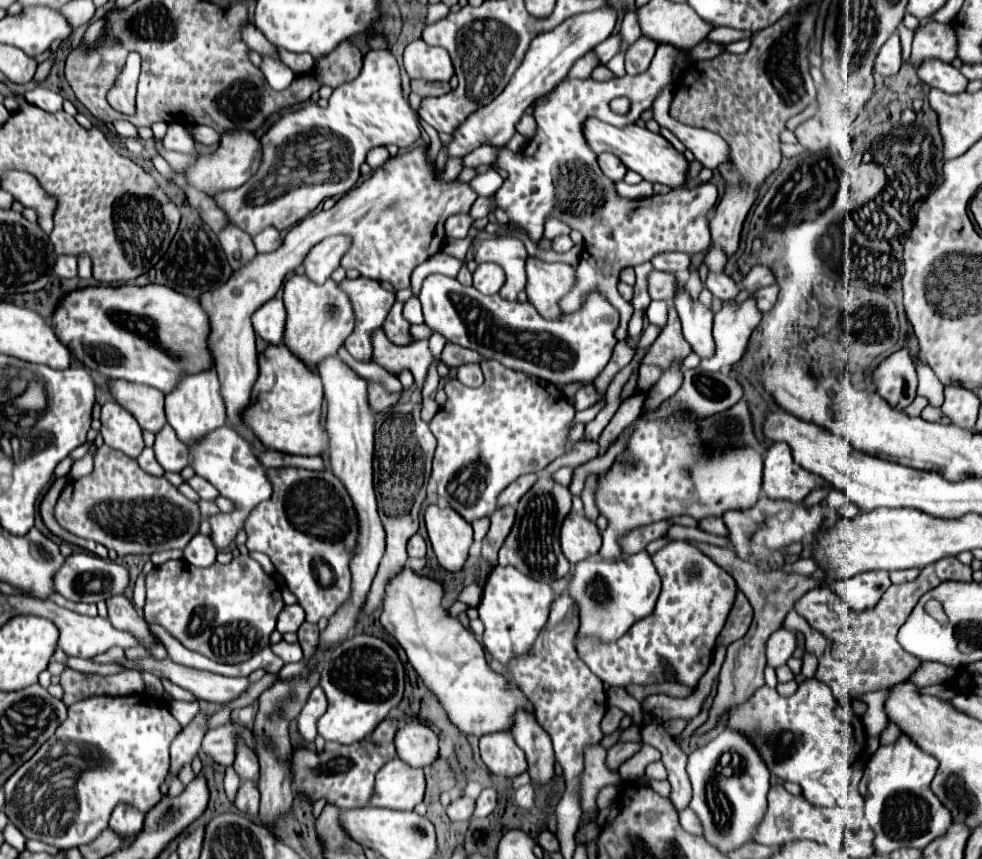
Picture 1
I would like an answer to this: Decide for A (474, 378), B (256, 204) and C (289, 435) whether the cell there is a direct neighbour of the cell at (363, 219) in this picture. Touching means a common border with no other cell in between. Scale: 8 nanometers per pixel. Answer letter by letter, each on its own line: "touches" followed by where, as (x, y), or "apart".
A: apart
B: touches (299, 221)
C: touches (252, 390)

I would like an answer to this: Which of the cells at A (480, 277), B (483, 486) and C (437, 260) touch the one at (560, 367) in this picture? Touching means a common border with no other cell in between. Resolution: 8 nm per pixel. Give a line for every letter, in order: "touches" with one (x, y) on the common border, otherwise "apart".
A: touches (483, 293)
B: touches (521, 371)
C: touches (434, 273)

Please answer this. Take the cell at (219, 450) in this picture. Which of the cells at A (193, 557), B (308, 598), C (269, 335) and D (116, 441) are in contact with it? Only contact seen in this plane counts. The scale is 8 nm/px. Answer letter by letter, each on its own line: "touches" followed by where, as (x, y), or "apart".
A: touches (212, 542)
B: touches (262, 502)
C: apart
D: apart

